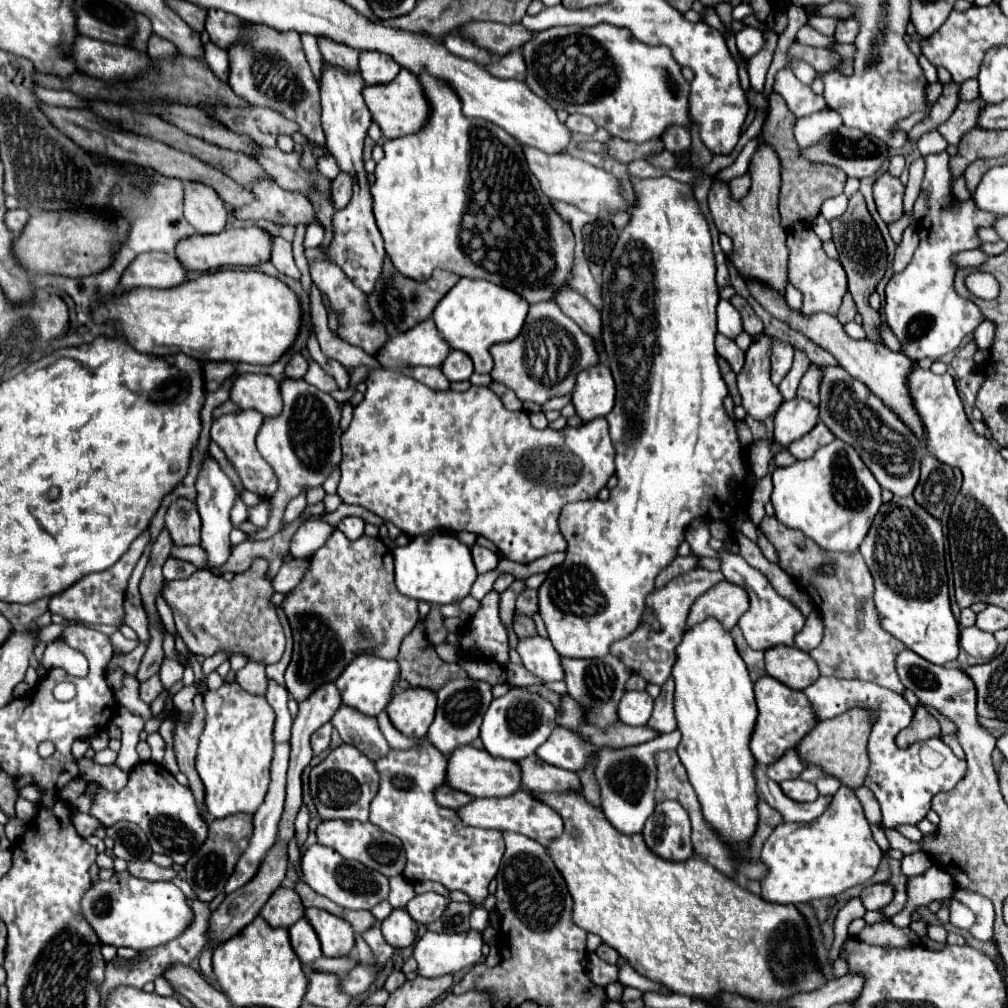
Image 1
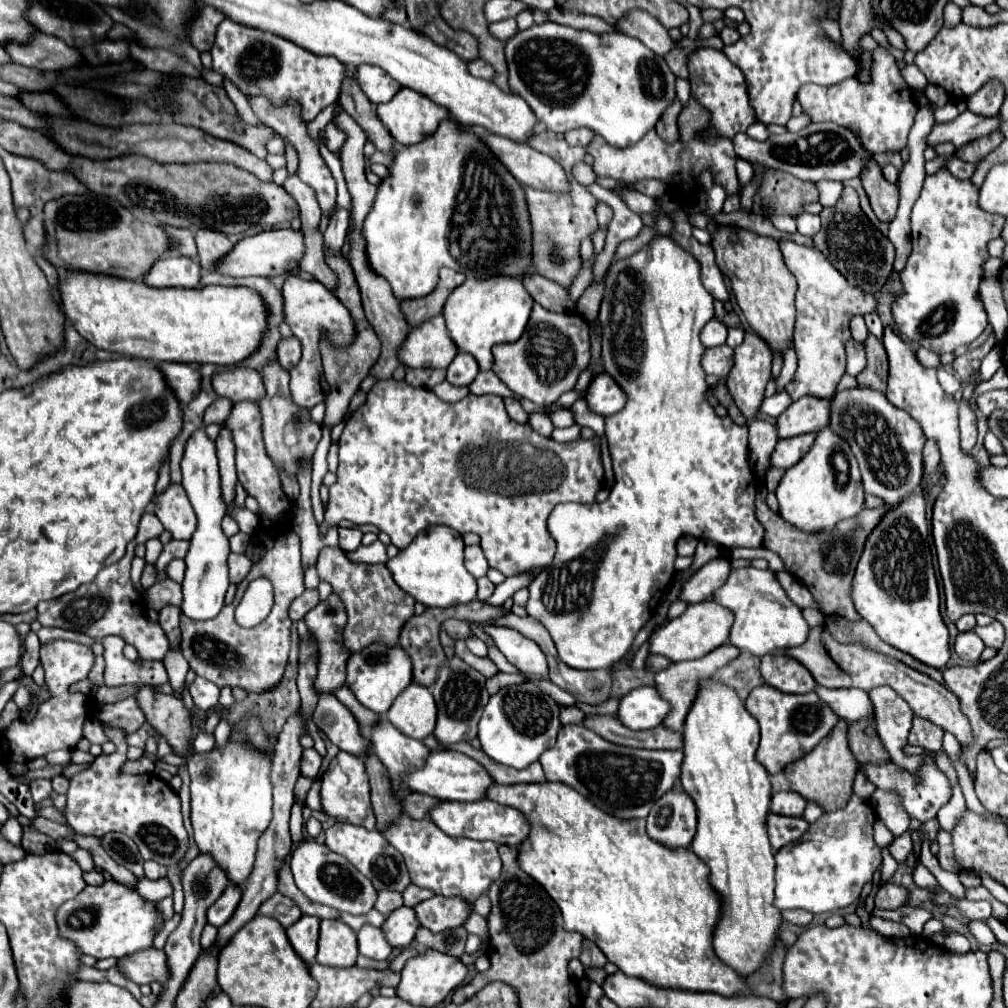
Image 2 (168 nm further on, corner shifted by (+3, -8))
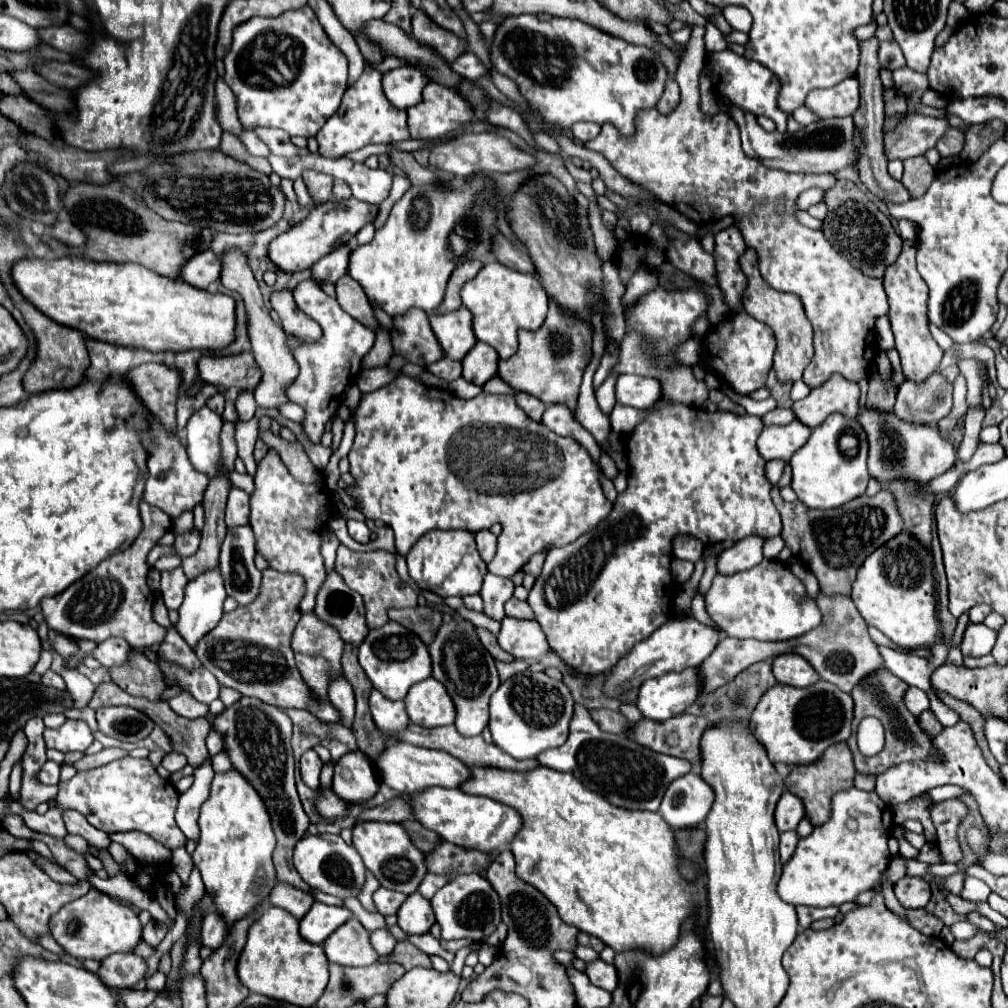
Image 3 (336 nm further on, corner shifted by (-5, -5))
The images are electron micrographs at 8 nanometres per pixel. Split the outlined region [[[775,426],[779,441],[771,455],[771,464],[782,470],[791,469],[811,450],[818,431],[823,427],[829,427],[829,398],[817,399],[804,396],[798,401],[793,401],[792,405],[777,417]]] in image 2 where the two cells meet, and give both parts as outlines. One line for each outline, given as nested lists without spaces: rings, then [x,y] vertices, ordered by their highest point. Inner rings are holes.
[[[811,396],[793,401],[792,405],[777,417],[777,434],[779,439],[789,439],[805,433],[818,433],[823,427],[829,427],[829,398],[817,399]]]
[[[805,433],[789,439],[779,439],[771,455],[771,464],[782,470],[791,469],[813,447],[816,433]]]

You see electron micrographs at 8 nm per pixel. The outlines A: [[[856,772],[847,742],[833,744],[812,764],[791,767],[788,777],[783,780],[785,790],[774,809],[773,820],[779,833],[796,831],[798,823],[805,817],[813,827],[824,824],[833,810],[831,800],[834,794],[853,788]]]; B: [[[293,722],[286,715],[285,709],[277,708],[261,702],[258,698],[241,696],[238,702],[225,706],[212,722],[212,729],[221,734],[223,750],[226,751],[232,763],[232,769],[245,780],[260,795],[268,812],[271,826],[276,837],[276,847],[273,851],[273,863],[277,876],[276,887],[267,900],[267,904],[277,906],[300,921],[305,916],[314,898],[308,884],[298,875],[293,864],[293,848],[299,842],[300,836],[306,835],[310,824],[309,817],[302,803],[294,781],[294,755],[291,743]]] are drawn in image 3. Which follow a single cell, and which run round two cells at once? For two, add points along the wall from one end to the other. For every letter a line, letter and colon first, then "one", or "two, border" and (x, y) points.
A: two, border (785, 790), (800, 800), (803, 804), (805, 816)
B: two, border (279, 881), (291, 883), (295, 887), (309, 893)

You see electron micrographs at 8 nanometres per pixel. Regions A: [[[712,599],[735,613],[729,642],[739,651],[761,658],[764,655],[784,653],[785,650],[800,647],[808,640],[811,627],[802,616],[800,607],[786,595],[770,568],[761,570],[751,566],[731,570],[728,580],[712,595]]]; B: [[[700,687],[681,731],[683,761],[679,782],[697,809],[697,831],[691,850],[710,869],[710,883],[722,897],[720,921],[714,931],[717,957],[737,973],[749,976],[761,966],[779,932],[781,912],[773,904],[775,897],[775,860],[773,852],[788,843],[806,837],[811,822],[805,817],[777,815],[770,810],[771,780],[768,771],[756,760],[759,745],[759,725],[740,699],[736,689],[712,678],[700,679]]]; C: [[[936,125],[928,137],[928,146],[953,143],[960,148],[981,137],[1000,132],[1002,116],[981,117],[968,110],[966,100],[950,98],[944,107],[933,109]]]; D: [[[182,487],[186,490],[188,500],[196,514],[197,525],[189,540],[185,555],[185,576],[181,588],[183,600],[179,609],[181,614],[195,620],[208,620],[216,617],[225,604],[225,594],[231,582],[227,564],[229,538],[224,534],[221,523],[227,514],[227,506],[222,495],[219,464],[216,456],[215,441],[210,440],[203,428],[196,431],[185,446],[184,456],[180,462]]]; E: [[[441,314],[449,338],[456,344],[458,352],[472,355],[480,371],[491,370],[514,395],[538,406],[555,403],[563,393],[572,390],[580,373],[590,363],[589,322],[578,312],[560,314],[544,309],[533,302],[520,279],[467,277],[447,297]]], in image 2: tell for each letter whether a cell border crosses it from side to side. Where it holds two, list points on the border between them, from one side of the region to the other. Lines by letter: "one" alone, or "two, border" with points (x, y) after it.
A: one
B: two, border (769, 809), (765, 826), (773, 851)
C: two, border (967, 110), (965, 109), (949, 121), (936, 123)
D: one
E: two, border (533, 302), (529, 317), (520, 336), (512, 342), (498, 343), (491, 350), (491, 369)

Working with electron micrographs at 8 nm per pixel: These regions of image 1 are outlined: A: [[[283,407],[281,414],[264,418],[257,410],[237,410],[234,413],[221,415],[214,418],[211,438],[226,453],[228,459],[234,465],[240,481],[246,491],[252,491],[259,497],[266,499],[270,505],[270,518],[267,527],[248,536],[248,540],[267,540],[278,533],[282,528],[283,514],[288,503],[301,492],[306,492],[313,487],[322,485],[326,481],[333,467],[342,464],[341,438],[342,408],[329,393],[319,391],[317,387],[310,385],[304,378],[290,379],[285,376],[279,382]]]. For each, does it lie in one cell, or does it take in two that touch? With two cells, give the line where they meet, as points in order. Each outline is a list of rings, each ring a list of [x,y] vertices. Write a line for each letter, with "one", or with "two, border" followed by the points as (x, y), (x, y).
A: two, border (264, 418), (256, 434), (255, 446), (277, 479), (276, 490), (265, 498)

